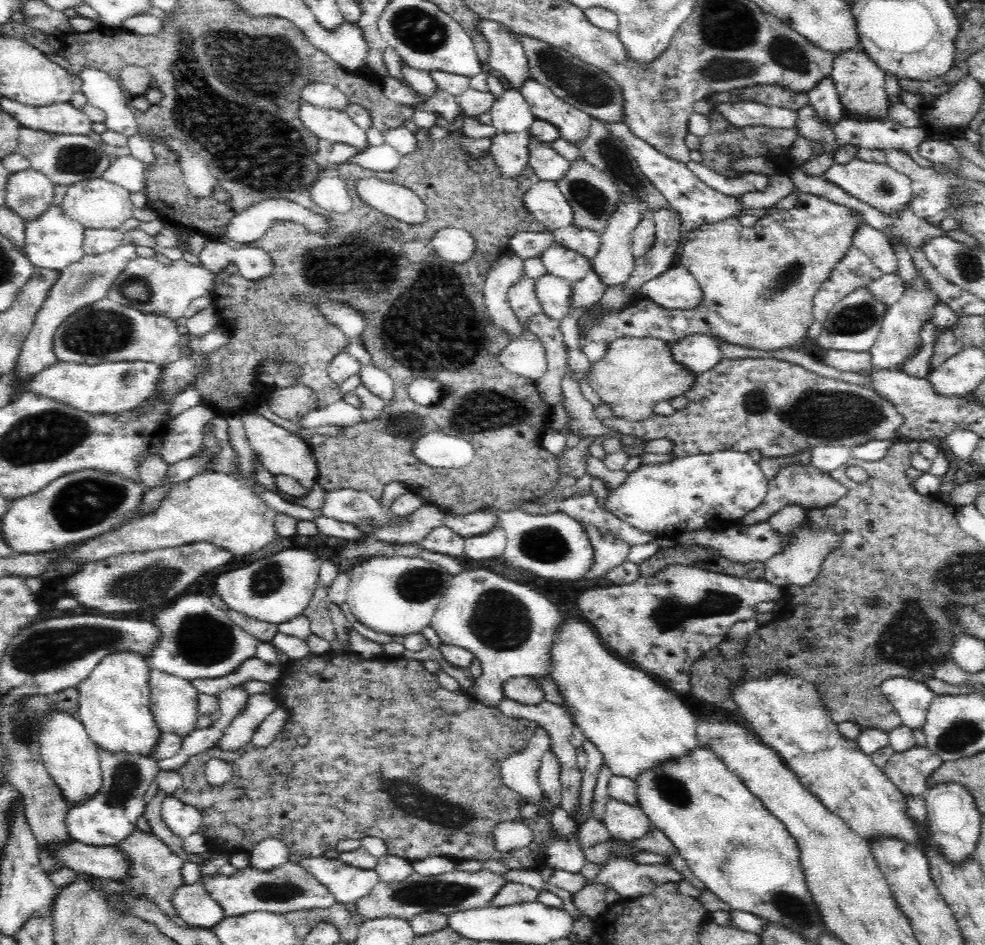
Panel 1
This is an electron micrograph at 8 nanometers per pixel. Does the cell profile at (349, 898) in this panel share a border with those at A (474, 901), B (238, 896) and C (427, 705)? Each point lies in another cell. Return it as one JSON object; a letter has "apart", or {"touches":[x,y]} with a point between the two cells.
{"A":{"touches":[367,894]},"B":{"touches":[318,880]},"C":{"touches":[309,856]}}

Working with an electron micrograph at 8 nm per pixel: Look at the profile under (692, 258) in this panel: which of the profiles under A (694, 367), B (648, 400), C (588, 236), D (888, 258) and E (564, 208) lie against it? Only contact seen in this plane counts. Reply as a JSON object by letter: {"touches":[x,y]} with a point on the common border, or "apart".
{"A":{"touches":[696,333]},"B":{"touches":[641,337]},"C":"apart","D":{"touches":[853,230]},"E":"apart"}

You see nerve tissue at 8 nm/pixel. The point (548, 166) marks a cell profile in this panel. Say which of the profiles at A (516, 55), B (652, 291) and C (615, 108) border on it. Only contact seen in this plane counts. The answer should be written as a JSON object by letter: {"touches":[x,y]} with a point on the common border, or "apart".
{"A":"apart","B":"apart","C":"apart"}

